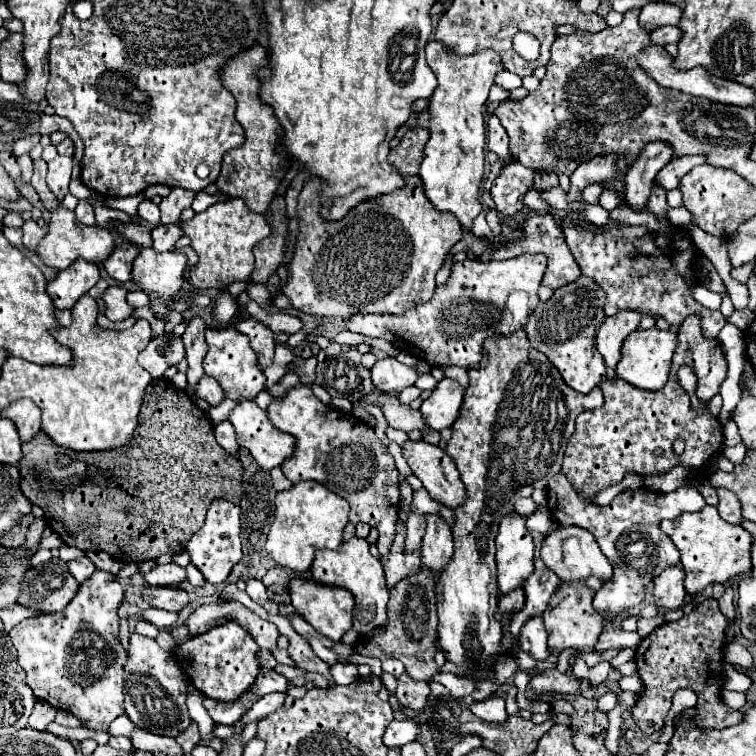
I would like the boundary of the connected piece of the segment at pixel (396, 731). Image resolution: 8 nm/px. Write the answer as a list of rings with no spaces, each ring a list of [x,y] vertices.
[[[416,718],[394,720],[384,732],[384,744],[390,748],[402,748],[404,744],[416,740],[416,736],[420,736],[420,722]]]

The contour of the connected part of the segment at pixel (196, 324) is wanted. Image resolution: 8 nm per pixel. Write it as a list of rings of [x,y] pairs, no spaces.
[[[200,314],[192,316],[188,320],[186,332],[184,332],[184,346],[186,346],[186,360],[188,360],[188,386],[192,388],[192,384],[198,384],[198,380],[204,376],[204,368],[202,368],[202,360],[206,356],[206,340],[204,340],[204,332],[206,332],[206,322]]]

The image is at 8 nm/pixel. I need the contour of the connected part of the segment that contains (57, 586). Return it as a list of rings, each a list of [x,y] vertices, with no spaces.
[[[50,558],[48,562],[42,562],[34,566],[32,572],[28,572],[18,602],[26,608],[52,614],[66,608],[66,604],[70,604],[74,598],[74,592],[78,592],[78,580],[70,576],[66,562],[60,558]]]

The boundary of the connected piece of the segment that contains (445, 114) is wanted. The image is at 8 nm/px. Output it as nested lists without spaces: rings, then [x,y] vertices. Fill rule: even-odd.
[[[432,40],[426,44],[426,62],[438,78],[438,88],[430,100],[430,140],[424,148],[424,160],[420,166],[420,178],[424,192],[436,210],[450,212],[458,218],[464,230],[472,230],[472,220],[482,212],[480,204],[480,182],[484,176],[484,146],[486,146],[486,100],[494,74],[502,70],[502,60],[492,50],[476,52],[472,56],[454,56],[440,42]]]

